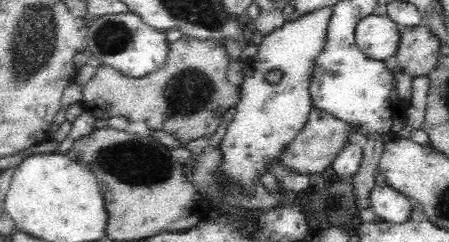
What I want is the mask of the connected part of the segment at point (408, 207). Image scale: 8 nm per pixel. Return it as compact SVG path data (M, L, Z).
M375 186L370 201L378 219L390 224L402 224L410 220L413 207L408 197L390 187Z

